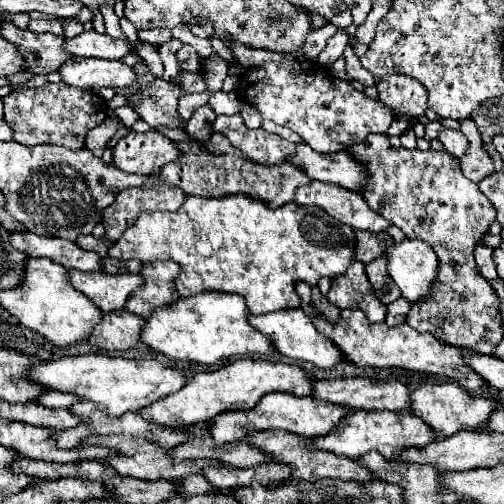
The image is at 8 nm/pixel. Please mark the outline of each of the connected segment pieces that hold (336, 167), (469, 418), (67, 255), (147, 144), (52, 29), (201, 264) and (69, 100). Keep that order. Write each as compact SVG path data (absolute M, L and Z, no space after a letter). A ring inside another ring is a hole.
M298 143L294 155L286 161L294 161L298 167L306 169L310 179L334 183L350 191L360 191L366 183L364 165L354 161L346 151L322 155L312 151L306 143Z
M444 383L444 385L422 385L412 391L412 407L410 411L422 417L438 435L448 437L462 429L484 429L490 413L496 409L498 401L492 397L480 397L464 391L458 383Z
M10 231L10 245L28 257L48 257L66 269L100 271L98 255L58 237L38 237L30 231Z
M128 131L114 147L114 167L136 173L136 175L152 175L158 173L166 163L178 157L176 145L160 135L158 131L136 133Z
M40 19L40 21L30 21L30 31L34 33L54 33L58 37L64 37L64 27L60 19Z
M234 193L230 197L206 199L206 197L186 197L182 207L172 213L140 213L138 221L108 249L108 257L118 259L138 259L144 263L154 263L160 259L170 259L180 265L182 273L176 277L174 285L180 297L190 297L202 291L226 291L236 293L246 299L246 307L254 315L264 315L280 309L292 309L300 305L294 291L296 281L306 281L316 285L320 277L336 277L346 273L348 265L354 261L354 229L326 215L318 207L298 207L288 203L278 209L262 205L244 193Z
M48 83L38 89L14 89L6 97L2 97L2 103L4 121L14 131L12 139L30 147L50 143L64 145L68 149L82 149L86 133L108 117L106 103L98 93L76 89L66 83Z

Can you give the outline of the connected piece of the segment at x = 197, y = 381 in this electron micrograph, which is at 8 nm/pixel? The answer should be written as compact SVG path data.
M238 359L216 371L196 373L178 393L168 395L140 409L140 415L146 421L154 421L170 429L178 429L184 425L200 425L224 411L252 409L266 393L272 393L272 391L312 395L312 383L314 383L314 377L298 365L274 363L274 361L264 361L264 359Z

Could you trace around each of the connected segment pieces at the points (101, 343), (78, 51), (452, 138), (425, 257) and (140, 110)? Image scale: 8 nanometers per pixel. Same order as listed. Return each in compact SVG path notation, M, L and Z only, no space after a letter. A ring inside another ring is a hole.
M126 309L104 313L102 321L92 329L86 341L102 351L124 351L140 341L142 325L144 319L134 313L128 313Z
M84 31L78 37L64 39L62 47L74 57L96 57L96 59L122 59L124 55L132 53L126 41L112 39L110 35L96 31Z
M442 129L436 139L444 145L444 149L446 149L448 153L452 153L452 155L458 157L458 159L460 159L460 157L466 153L466 149L468 149L468 139L462 135L462 131L456 131L456 129Z
M406 237L402 241L394 241L386 249L386 271L402 291L402 297L412 303L428 295L438 269L438 259L432 247L422 239Z
M164 79L152 81L148 87L144 87L140 93L126 97L128 105L144 119L150 127L178 127L184 129L186 123L180 119L176 107L180 99L180 87L174 83L168 83Z

